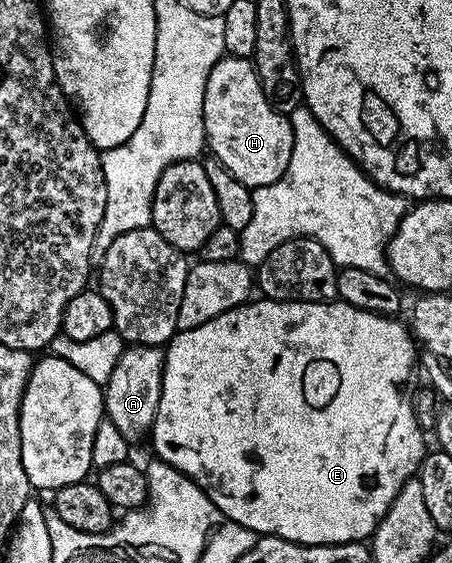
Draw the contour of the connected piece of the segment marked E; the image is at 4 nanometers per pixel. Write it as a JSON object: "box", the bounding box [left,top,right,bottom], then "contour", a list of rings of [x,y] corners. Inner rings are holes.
{"box":[152,300,424,546],"contour":[[[251,300],[245,306],[237,306],[220,316],[216,316],[216,320],[208,320],[208,324],[200,324],[200,328],[178,330],[164,350],[166,363],[164,364],[164,372],[162,373],[162,391],[160,392],[160,404],[156,408],[156,420],[154,421],[152,431],[152,443],[154,442],[154,450],[158,453],[159,460],[167,462],[172,468],[171,471],[188,476],[191,482],[195,482],[210,497],[212,504],[216,504],[216,508],[220,508],[220,512],[224,512],[224,516],[228,516],[236,524],[240,524],[244,528],[253,530],[255,535],[287,538],[290,542],[300,542],[304,546],[335,546],[341,542],[362,542],[363,540],[369,539],[373,535],[375,528],[380,524],[380,520],[388,512],[392,500],[396,500],[396,492],[400,492],[400,488],[404,488],[404,484],[409,478],[417,475],[418,465],[422,463],[424,457],[424,449],[422,450],[424,431],[416,424],[416,416],[410,403],[411,395],[408,393],[408,390],[406,394],[406,385],[410,382],[410,373],[413,372],[414,366],[416,370],[416,343],[411,331],[403,323],[402,327],[397,322],[398,320],[394,316],[373,314],[370,310],[361,310],[341,300],[335,300],[333,302],[272,302],[269,300]]]}

